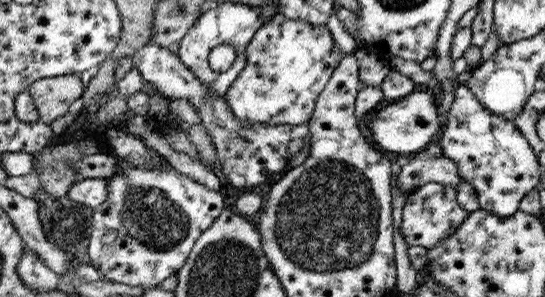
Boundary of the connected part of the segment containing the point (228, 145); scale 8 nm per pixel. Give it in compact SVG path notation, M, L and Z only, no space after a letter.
M149 44L132 56L132 66L139 71L145 83L150 82L163 99L175 101L186 98L201 118L204 129L212 138L216 148L218 172L225 183L225 192L233 196L239 191L251 191L263 182L279 178L287 168L289 152L287 146L294 138L304 139L310 135L307 124L270 125L265 123L244 123L229 108L226 98L209 98L206 84L197 79L192 69L180 56L161 45Z

